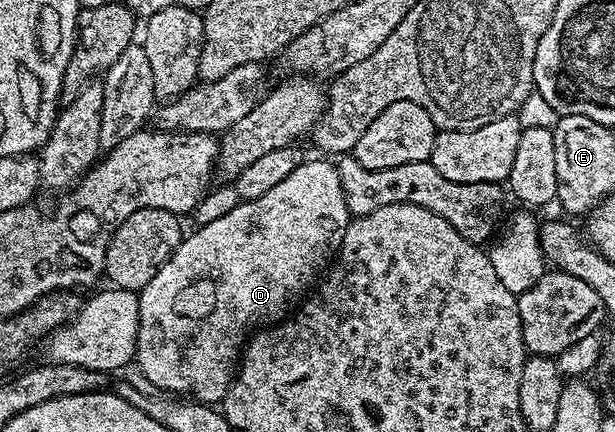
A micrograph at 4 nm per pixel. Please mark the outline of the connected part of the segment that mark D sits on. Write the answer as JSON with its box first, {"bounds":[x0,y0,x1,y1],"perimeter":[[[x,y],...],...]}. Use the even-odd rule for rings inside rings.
{"bounds":[136,159,352,406],"perimeter":[[[303,159],[302,164],[296,166],[296,170],[292,170],[292,174],[288,174],[288,178],[284,178],[284,182],[279,182],[275,188],[268,190],[268,194],[260,194],[260,198],[255,200],[235,203],[235,208],[228,209],[223,216],[215,215],[206,225],[195,227],[194,233],[191,236],[189,233],[183,239],[179,247],[159,266],[155,277],[137,293],[139,298],[139,336],[136,363],[158,390],[166,394],[177,394],[182,398],[193,398],[207,406],[214,406],[223,401],[231,381],[235,377],[240,353],[251,333],[263,326],[279,324],[290,316],[295,305],[303,299],[302,291],[306,287],[309,289],[323,275],[327,265],[338,255],[338,248],[344,238],[344,230],[350,225],[352,217],[346,205],[344,190],[340,186],[340,174],[337,167],[331,161],[330,164],[326,161],[329,159],[318,159],[322,160]]]}

